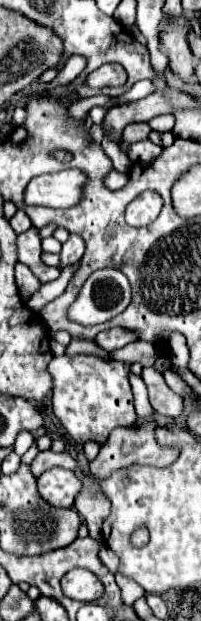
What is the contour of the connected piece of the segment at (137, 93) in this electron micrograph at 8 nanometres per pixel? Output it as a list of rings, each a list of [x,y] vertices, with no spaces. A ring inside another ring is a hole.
[[[138,81],[128,93],[124,93],[124,103],[140,99],[140,97],[148,97],[152,91],[154,91],[154,83],[152,81]]]

